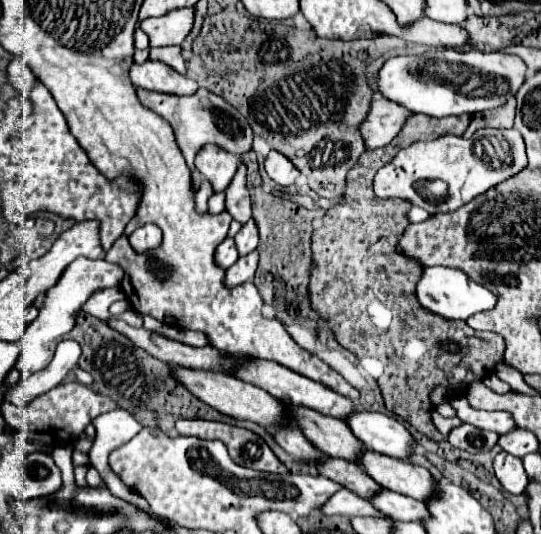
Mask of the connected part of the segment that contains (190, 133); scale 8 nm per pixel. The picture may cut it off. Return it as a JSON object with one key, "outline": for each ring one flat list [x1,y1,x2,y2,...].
{"outline":[[137,88,139,98,147,108,163,116,171,126,177,136,177,144,183,152,183,157,187,160,187,166,191,168,193,188,197,192,200,188,202,176,197,171,194,160,197,152,205,144,215,144,235,156,241,156,251,150,253,144,253,130,249,128,247,120,231,108,231,104,225,104,221,96,215,96,213,92,207,92,205,88,199,88,199,92,191,96,167,96,167,94,157,94,157,92,143,92,143,88]]}

